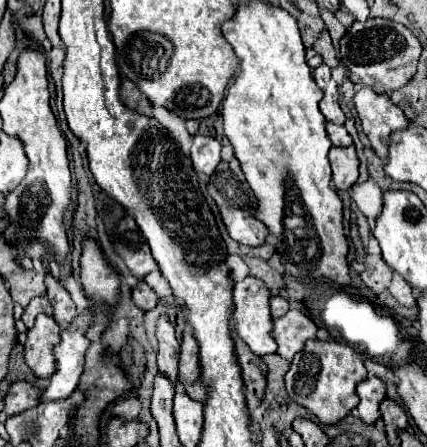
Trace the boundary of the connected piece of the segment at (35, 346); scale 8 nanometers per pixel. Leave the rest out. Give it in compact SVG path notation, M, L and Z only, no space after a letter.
M38 314L36 324L28 330L24 344L26 364L38 378L48 378L56 372L56 358L52 356L52 348L56 344L60 344L60 326L52 316Z

